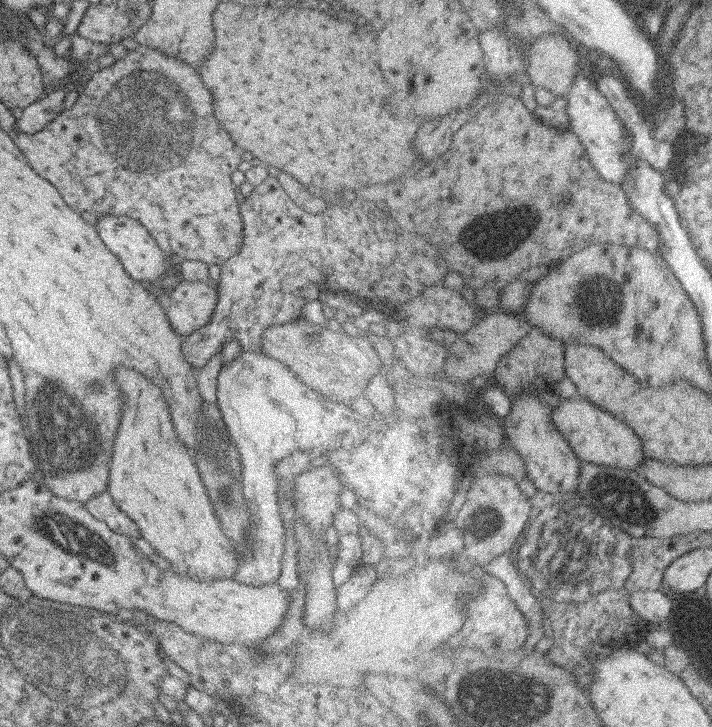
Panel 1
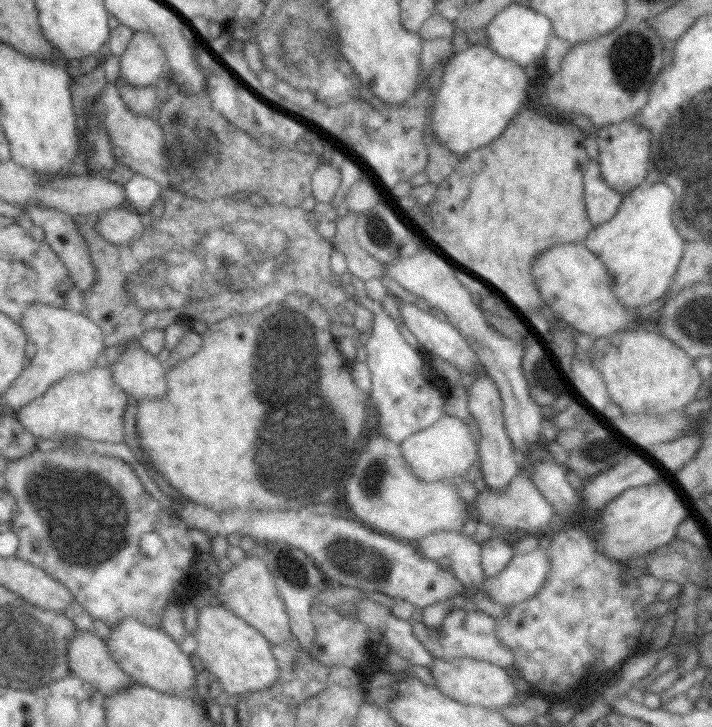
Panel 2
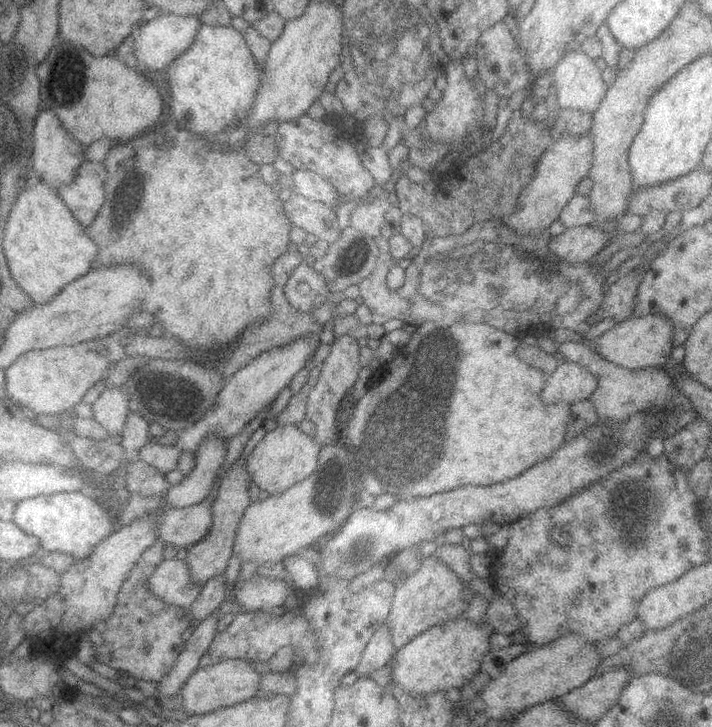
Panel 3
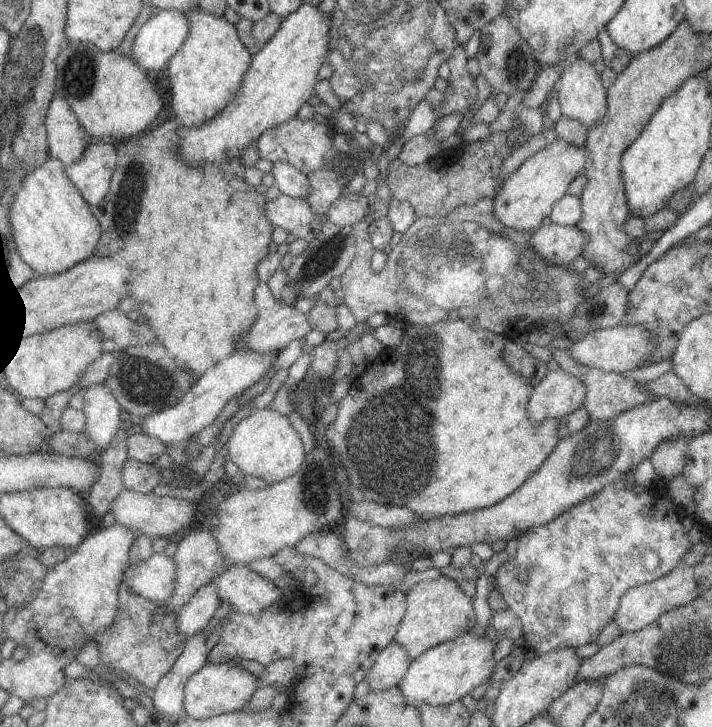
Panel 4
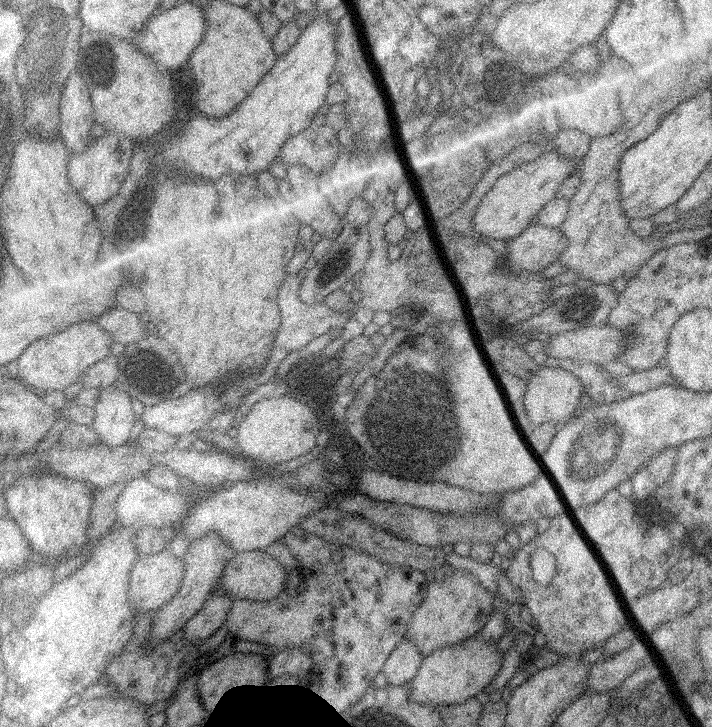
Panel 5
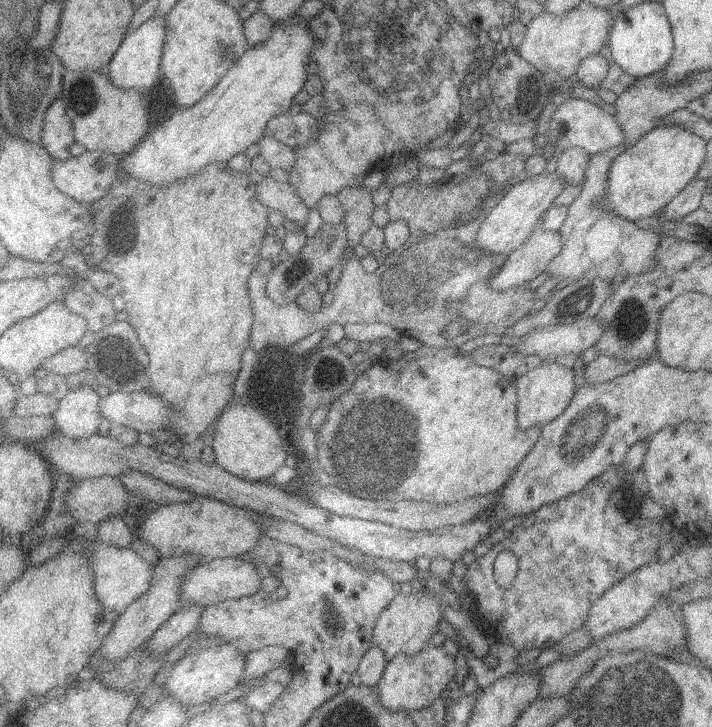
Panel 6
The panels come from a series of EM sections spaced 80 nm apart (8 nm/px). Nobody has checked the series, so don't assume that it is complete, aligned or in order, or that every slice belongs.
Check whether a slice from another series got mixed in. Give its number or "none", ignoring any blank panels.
1

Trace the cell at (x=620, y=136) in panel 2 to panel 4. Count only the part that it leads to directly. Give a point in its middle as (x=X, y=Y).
(x=67, y=141)

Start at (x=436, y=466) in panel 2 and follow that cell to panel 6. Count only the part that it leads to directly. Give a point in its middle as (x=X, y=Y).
(x=248, y=447)

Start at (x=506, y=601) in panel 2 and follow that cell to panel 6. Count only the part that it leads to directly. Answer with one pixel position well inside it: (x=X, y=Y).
(x=122, y=578)

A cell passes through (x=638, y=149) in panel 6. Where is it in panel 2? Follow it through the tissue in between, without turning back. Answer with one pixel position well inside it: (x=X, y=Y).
(x=30, y=98)

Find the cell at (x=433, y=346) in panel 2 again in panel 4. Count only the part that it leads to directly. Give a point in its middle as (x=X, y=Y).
(x=202, y=405)

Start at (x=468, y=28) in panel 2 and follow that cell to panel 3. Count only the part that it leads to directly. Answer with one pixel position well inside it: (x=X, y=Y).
(x=188, y=1)

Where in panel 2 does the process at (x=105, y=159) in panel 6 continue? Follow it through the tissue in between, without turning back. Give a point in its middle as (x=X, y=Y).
(x=601, y=203)

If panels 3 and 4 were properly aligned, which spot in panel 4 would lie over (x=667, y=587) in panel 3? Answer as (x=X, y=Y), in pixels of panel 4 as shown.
(x=653, y=587)

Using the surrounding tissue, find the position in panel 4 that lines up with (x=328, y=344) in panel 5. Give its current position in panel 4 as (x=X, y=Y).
(x=307, y=351)

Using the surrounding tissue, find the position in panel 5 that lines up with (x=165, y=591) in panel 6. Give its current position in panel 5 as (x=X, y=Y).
(x=187, y=593)

